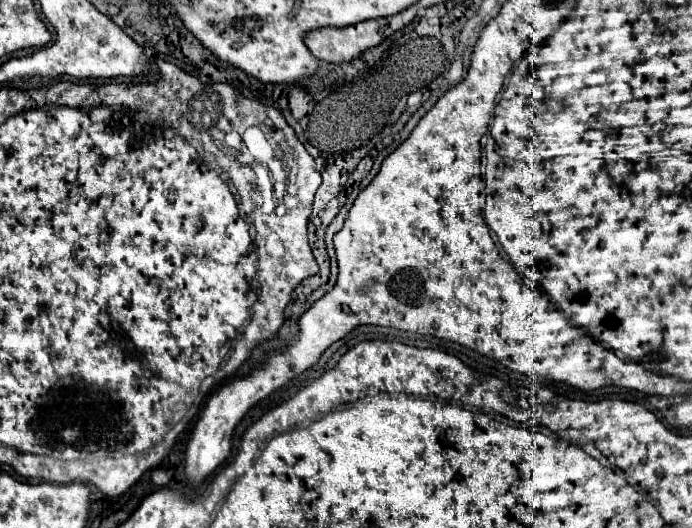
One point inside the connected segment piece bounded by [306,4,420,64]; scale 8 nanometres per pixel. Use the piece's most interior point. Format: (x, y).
(337, 45)

